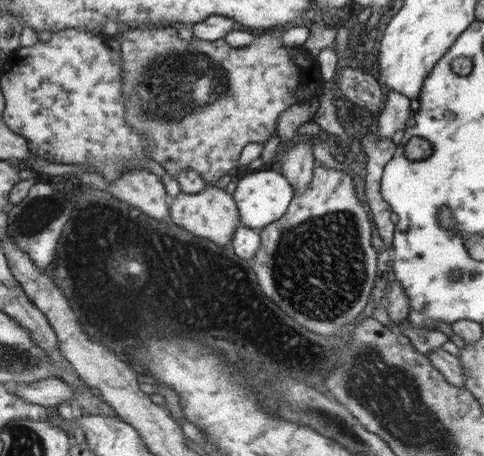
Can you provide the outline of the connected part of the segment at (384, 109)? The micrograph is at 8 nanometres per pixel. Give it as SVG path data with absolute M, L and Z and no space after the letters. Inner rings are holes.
M388 91L378 112L376 133L390 139L396 130L403 130L409 114L409 99L395 91Z

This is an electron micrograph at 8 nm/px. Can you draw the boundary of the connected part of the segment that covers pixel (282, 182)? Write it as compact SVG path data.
M274 168L255 170L243 175L237 181L233 194L235 202L238 203L239 220L243 223L243 227L258 230L285 214L291 200L291 186L289 180Z

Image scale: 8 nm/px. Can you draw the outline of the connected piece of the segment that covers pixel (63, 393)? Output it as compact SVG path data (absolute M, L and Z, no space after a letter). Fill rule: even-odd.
M57 377L35 382L6 382L2 385L22 398L23 402L45 407L58 406L63 400L74 396L74 388Z

